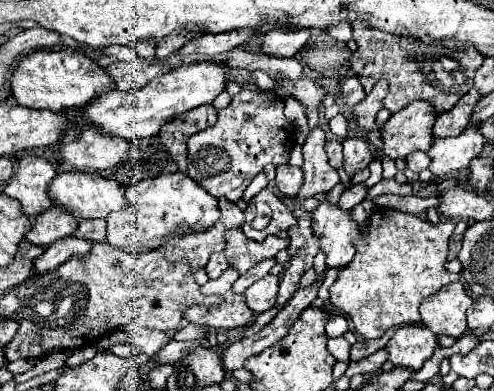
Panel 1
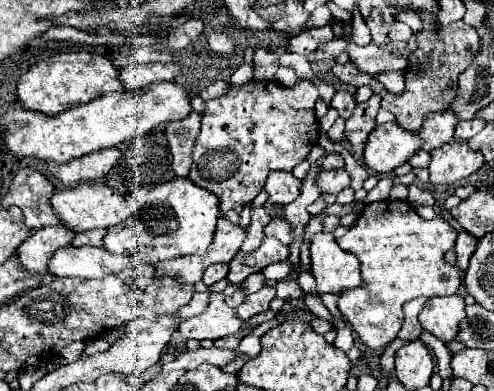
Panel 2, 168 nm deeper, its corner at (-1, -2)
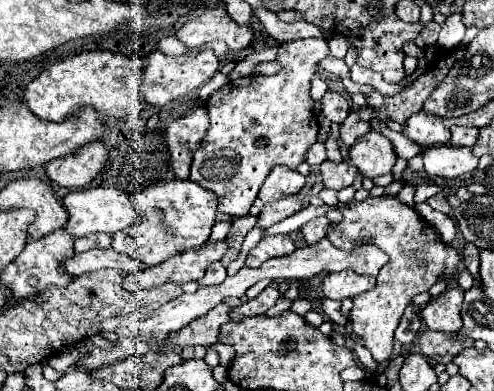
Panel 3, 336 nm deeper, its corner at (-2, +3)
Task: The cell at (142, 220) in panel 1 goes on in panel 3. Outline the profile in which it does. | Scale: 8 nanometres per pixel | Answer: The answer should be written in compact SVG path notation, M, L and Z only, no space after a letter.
M168 180L142 188L132 196L132 204L138 212L138 222L112 236L112 248L120 254L128 254L134 260L154 266L178 252L200 248L210 238L216 222L218 200L212 192L204 190L192 180Z

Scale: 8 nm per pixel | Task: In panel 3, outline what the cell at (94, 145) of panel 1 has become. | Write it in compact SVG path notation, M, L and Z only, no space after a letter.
M92 142L76 150L76 154L48 162L46 176L62 188L80 190L100 174L100 170L106 166L106 160L108 148L102 142Z

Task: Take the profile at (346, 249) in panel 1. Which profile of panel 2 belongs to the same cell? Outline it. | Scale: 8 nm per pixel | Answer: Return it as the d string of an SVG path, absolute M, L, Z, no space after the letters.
M317 233L311 239L311 273L317 281L319 293L333 293L341 295L345 289L355 289L363 285L363 277L359 271L359 261L355 255L343 251L331 233Z

